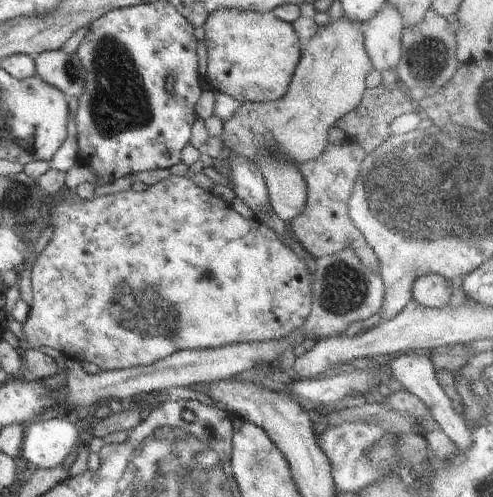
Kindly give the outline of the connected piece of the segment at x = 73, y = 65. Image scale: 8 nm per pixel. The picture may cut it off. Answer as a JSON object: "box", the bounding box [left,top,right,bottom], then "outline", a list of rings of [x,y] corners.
{"box":[34,51,86,101],"outline":[[[45,51],[34,57],[37,76],[64,94],[67,101],[80,98],[86,86],[86,68],[76,54]]]}

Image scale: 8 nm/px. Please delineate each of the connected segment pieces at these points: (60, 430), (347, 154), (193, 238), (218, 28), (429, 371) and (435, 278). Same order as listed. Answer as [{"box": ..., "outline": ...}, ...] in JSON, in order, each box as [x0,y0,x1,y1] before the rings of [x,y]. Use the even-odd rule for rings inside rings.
[{"box":[22,415,81,468],"outline":[[[49,415],[26,426],[22,432],[22,457],[30,467],[56,468],[72,448],[81,447],[81,438],[70,418]]]},{"box":[287,140,380,272],"outline":[[[347,140],[343,144],[328,144],[316,160],[300,164],[300,172],[306,182],[306,205],[302,214],[296,216],[287,228],[304,250],[317,259],[351,249],[362,260],[362,264],[366,264],[374,272],[379,272],[380,262],[374,250],[366,243],[364,236],[354,228],[348,216],[348,200],[354,190],[354,180],[360,176],[360,164],[366,154],[358,144]]]},{"box":[21,175,313,371],"outline":[[[171,175],[169,178],[166,178],[166,180],[162,180],[161,182],[154,184],[154,186],[150,186],[146,190],[142,190],[142,192],[135,192],[129,188],[128,190],[124,190],[124,192],[108,194],[108,196],[98,196],[97,198],[93,198],[91,200],[80,200],[80,197],[74,194],[74,191],[63,190],[63,192],[63,199],[60,200],[60,202],[58,202],[54,208],[52,208],[52,219],[50,220],[52,226],[52,236],[50,236],[50,241],[48,244],[46,244],[46,248],[44,248],[44,250],[42,250],[40,253],[40,256],[38,256],[32,268],[32,304],[29,306],[30,310],[26,320],[22,323],[22,330],[24,330],[24,340],[21,341],[23,344],[23,350],[26,348],[36,349],[37,346],[46,346],[57,350],[67,359],[76,360],[79,363],[92,363],[104,371],[124,370],[138,368],[138,366],[152,365],[163,358],[172,356],[172,354],[178,351],[214,349],[216,347],[224,347],[234,343],[252,343],[279,340],[280,337],[286,336],[286,334],[290,334],[290,332],[297,330],[310,314],[313,299],[311,288],[312,275],[308,271],[306,260],[298,257],[288,245],[284,244],[280,238],[278,238],[278,235],[272,228],[262,223],[255,216],[244,212],[238,204],[233,205],[225,202],[221,198],[212,194],[212,192],[199,188],[193,182],[193,178],[189,177],[188,175],[184,177]],[[203,271],[211,271],[213,275],[212,280],[210,280],[208,284],[204,283],[203,281]]]},{"box":[204,10,302,103],"outline":[[[216,10],[204,22],[204,39],[208,49],[207,82],[220,93],[232,96],[240,103],[266,103],[280,100],[288,92],[298,65],[302,46],[290,23],[269,12],[246,10]]]},{"box":[387,352,473,451],"outline":[[[418,352],[416,354],[401,354],[395,358],[388,359],[387,371],[393,376],[407,391],[414,393],[430,409],[436,424],[444,431],[444,434],[454,442],[460,451],[466,451],[473,443],[472,429],[466,425],[465,420],[454,409],[448,395],[438,384],[436,376],[436,366],[430,360],[428,352]]]},{"box":[412,274,453,308],"outline":[[[426,274],[420,276],[412,286],[412,299],[421,306],[428,308],[444,308],[453,293],[450,280],[440,274]]]}]

